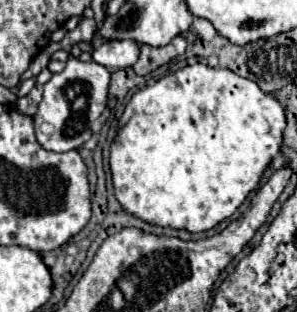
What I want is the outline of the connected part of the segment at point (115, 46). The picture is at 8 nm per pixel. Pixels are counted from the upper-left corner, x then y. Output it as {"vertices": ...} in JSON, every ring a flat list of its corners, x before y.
{"vertices":[[107,41,93,51,93,61,109,71,131,67,139,57,139,47,137,41]]}

